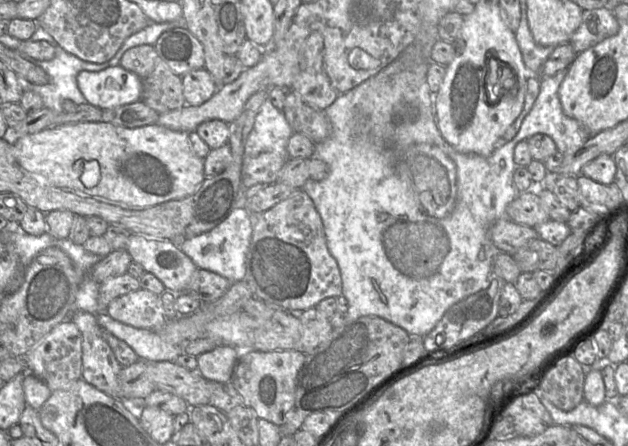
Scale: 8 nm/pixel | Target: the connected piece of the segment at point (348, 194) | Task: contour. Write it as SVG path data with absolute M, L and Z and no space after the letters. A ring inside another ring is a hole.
M397 58L379 73L367 79L355 88L343 94L338 93L336 100L324 110L324 113L331 123L331 133L324 141L315 143L314 155L312 156L323 160L329 167L329 173L326 178L320 181L308 179L302 187L302 189L313 201L313 204L321 217L328 250L337 261L340 270L342 279L342 295L344 295L348 301L346 321L354 321L364 316L377 316L402 328L411 337L425 337L435 328L437 323L442 319L443 315L453 305L488 286L488 278L492 271L493 259L498 252L497 248L489 238L489 229L496 221L506 217L506 209L508 205L517 197L518 194L520 194L515 188L513 182L514 171L517 167L514 161L514 149L516 145L520 141L527 140L533 135L545 134L553 139L559 152L563 155L569 155L580 150L586 141L591 137L577 120L568 117L562 109L558 90L567 73L567 69L564 69L553 76L541 77L539 95L534 102L531 111L525 117L517 135L511 141L506 142L501 138L499 145L489 156L460 153L445 141L438 129L435 118L434 95L430 92L427 84L426 74L428 66L428 61L421 61L421 63L414 66L412 69L406 69L404 68L404 64ZM422 143L437 146L446 155L448 155L456 165L456 203L452 212L444 218L429 216L421 210L417 201L417 196L415 195L411 185L408 181L399 177L396 169L396 162L399 161L399 155L402 154L409 146Z

